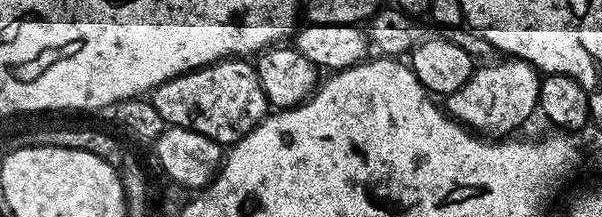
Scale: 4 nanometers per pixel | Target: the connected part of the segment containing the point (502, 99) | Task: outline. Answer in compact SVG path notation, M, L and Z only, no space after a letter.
M500 58L495 62L484 62L473 71L472 77L463 86L443 97L442 107L458 123L464 125L465 128L471 128L473 132L485 138L508 138L515 133L512 132L515 128L522 127L532 115L534 117L537 115L541 79L538 69L525 60Z

